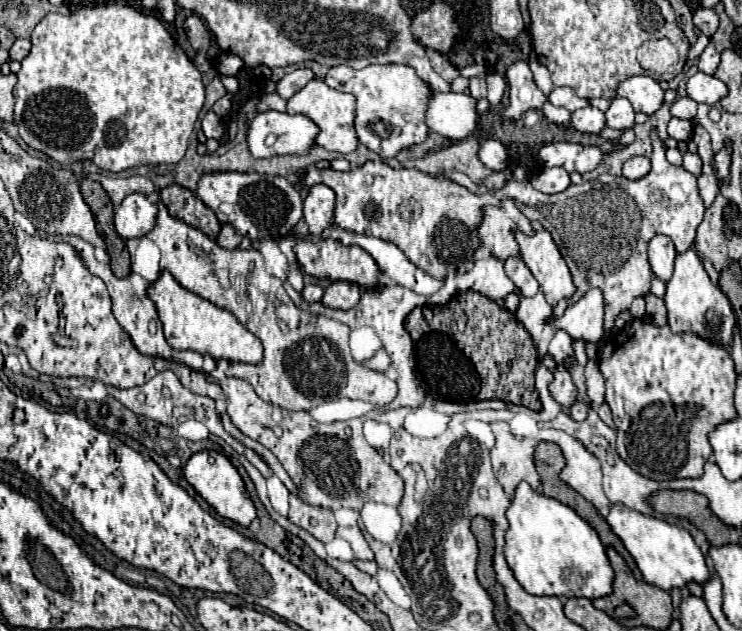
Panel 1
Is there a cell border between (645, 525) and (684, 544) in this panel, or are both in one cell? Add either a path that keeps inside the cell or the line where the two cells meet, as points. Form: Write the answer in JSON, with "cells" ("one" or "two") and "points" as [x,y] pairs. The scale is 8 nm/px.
{"cells":"one","points":[[666,534]]}

